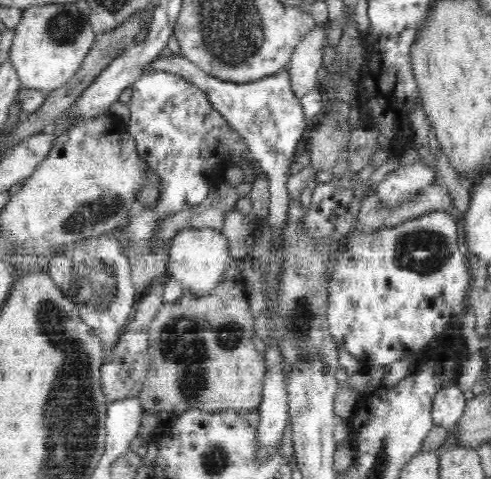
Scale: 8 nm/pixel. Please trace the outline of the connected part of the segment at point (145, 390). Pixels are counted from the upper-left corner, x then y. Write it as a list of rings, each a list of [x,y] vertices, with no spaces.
[[[239,279],[222,280],[206,296],[196,296],[185,291],[180,298],[164,303],[151,322],[148,335],[149,364],[143,387],[138,394],[143,411],[169,414],[198,409],[204,413],[217,413],[231,409],[238,412],[258,410],[263,399],[265,360],[252,342],[254,320],[246,297],[244,283]]]

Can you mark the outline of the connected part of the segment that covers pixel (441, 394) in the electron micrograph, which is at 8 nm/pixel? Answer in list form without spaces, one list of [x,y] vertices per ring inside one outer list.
[[[456,383],[441,388],[434,398],[431,407],[431,417],[434,425],[445,429],[454,429],[464,415],[466,398]]]

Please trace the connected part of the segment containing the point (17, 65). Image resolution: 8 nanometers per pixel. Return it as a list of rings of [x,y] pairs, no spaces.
[[[76,3],[31,6],[23,10],[8,58],[18,73],[21,89],[49,92],[65,85],[76,74],[96,40],[89,15],[89,10],[80,10]]]

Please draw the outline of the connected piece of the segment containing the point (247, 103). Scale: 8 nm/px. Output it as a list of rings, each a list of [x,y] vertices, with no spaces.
[[[168,56],[158,58],[149,65],[144,73],[169,72],[184,77],[188,82],[197,86],[210,101],[212,108],[221,114],[225,121],[245,141],[250,158],[260,165],[269,180],[269,215],[271,238],[278,238],[286,226],[288,208],[290,207],[290,193],[288,190],[288,176],[290,176],[291,162],[296,158],[298,144],[304,136],[304,130],[310,128],[306,120],[300,97],[292,91],[290,71],[287,65],[280,73],[261,78],[260,81],[238,84],[223,81],[207,72],[182,56]]]

